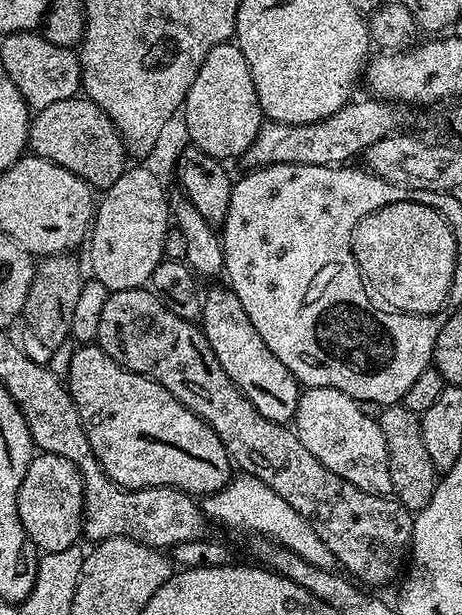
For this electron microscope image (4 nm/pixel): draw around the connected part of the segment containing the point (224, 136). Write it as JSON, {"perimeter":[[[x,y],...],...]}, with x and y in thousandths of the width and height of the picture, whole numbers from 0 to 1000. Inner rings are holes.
{"perimeter":[[[472,70],[435,99],[418,138],[409,138],[405,163],[392,176],[392,193],[405,205],[411,237],[442,246],[452,255],[476,262],[511,259],[535,247],[539,236],[567,210],[574,189],[556,164],[556,145],[539,119],[539,106],[522,86],[515,70]]]}

